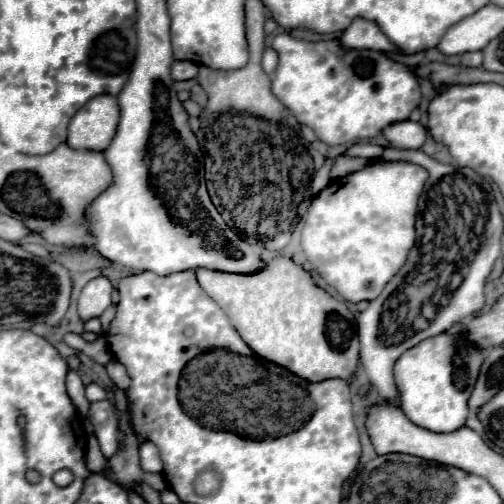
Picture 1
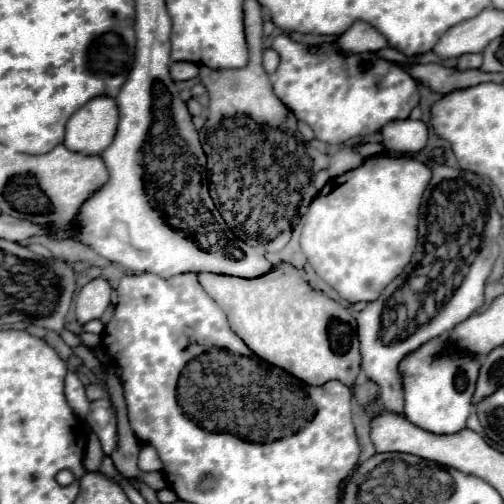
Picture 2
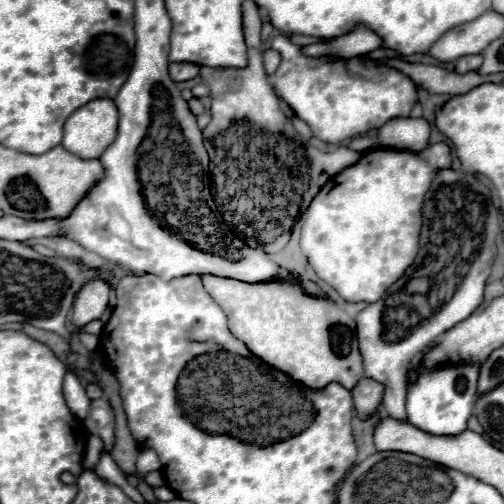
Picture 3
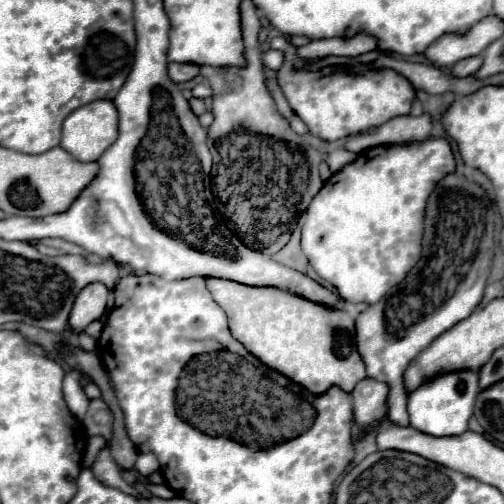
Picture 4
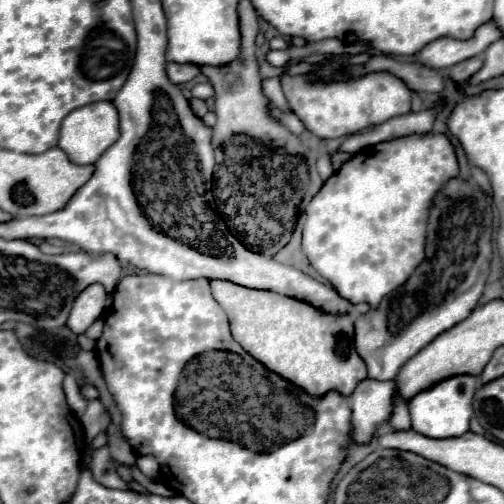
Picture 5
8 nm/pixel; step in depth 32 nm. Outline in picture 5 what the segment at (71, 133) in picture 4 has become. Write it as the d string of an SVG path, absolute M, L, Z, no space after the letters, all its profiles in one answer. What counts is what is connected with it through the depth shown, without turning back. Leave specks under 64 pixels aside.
M102 100L102 102L92 102L88 106L76 108L70 112L60 128L60 140L58 146L70 156L72 162L76 164L94 164L106 148L110 148L120 136L118 130L118 112L112 102Z

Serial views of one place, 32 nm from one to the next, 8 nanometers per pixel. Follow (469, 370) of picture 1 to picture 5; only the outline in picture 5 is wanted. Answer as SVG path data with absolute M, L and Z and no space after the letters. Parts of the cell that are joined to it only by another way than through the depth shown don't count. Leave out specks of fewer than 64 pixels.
M458 374L444 378L426 390L420 390L408 400L412 428L430 438L452 438L468 432L468 422L472 418L472 402L476 394L476 380L478 376Z

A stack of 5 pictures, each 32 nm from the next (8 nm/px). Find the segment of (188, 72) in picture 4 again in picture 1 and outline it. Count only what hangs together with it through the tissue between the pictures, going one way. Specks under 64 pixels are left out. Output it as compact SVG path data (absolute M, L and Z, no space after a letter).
M176 60L172 64L172 78L174 80L190 80L190 78L196 78L196 74L198 74L198 66L188 60Z

